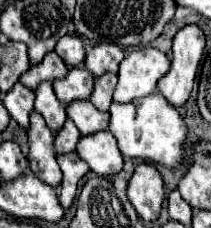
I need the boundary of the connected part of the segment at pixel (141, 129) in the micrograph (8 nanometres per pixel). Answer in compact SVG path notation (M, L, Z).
M162 94L136 98L128 104L112 102L108 128L118 140L118 148L124 158L140 158L146 162L158 162L168 168L176 168L182 164L188 128L182 116L178 114L178 110Z

